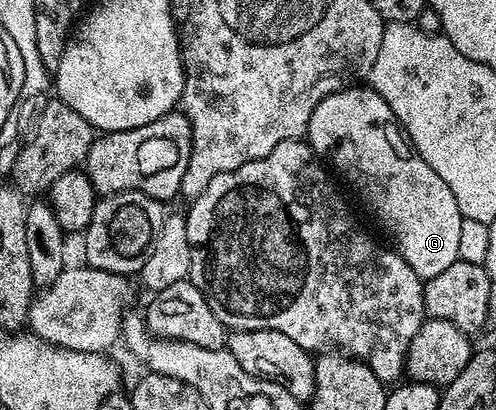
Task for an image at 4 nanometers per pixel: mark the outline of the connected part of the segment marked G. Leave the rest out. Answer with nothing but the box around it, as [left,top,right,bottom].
[305,86,464,282]

